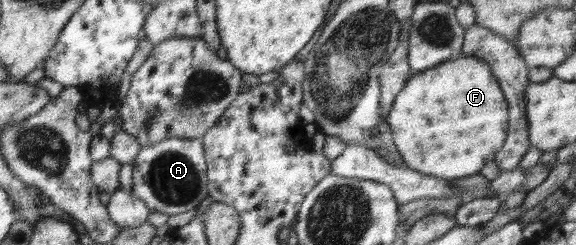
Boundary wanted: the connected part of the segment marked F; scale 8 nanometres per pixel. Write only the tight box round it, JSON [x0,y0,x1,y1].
[386,55,508,180]

